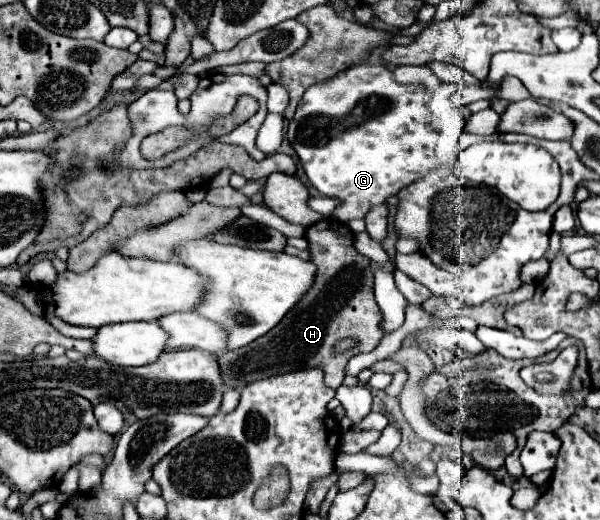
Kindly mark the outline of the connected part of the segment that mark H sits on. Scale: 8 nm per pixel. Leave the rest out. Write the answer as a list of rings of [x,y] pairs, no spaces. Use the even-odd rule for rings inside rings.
[[[324,218],[308,226],[306,240],[310,244],[310,262],[316,266],[312,288],[266,336],[254,340],[254,344],[248,344],[246,348],[238,348],[238,352],[222,352],[218,356],[226,388],[242,390],[250,380],[322,366],[326,372],[326,386],[336,390],[346,376],[348,360],[360,352],[374,350],[384,336],[378,328],[380,308],[374,300],[374,272],[370,260],[354,248],[352,230],[336,218]],[[342,338],[354,338],[358,340],[358,346],[350,352],[334,354],[334,344]]]

